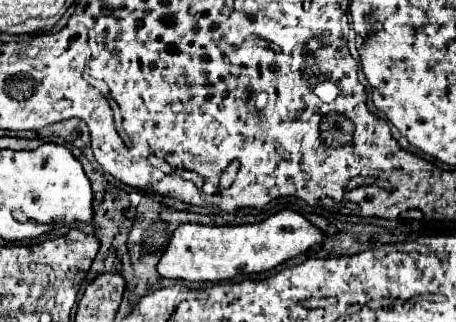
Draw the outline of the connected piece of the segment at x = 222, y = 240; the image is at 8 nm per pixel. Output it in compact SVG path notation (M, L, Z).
M285 208L265 222L243 226L179 226L157 266L163 278L187 280L187 282L223 282L239 274L261 274L291 258L305 254L307 250L323 244L327 234L305 220L301 214Z

